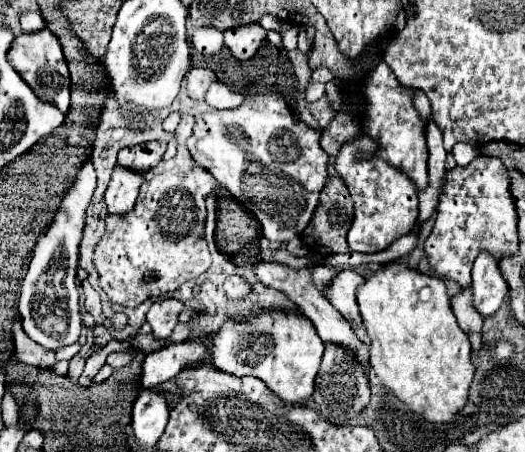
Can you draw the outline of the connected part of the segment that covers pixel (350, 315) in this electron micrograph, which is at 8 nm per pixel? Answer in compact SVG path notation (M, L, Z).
M343 270L331 282L331 286L327 290L327 298L341 312L341 316L353 326L353 330L361 338L361 342L369 346L369 336L365 332L365 326L363 326L363 320L359 314L359 306L355 302L357 286L361 286L363 282L365 282L365 278L361 274L353 272L353 270Z

